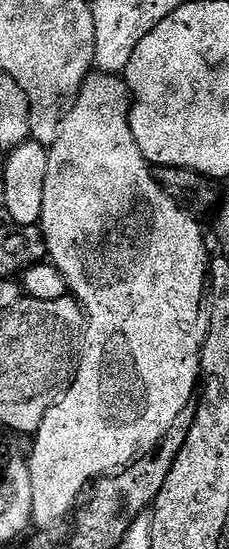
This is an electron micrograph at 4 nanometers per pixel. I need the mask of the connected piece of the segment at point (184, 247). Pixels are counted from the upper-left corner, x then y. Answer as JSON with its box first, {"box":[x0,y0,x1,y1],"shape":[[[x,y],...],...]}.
{"box":[27,73,210,529],"shape":[[[116,73],[89,74],[76,95],[76,104],[72,106],[67,119],[60,126],[58,141],[54,141],[48,148],[46,185],[42,185],[42,217],[38,226],[44,235],[47,258],[52,266],[58,269],[58,273],[62,273],[62,277],[68,280],[68,290],[72,298],[84,308],[86,322],[82,328],[82,362],[70,386],[53,402],[51,409],[46,413],[42,425],[31,440],[32,455],[27,456],[30,485],[34,493],[32,522],[40,529],[55,528],[59,519],[64,519],[67,515],[69,518],[78,500],[93,481],[119,471],[121,467],[128,466],[132,460],[140,458],[154,445],[158,445],[158,441],[162,441],[162,437],[171,429],[174,421],[178,421],[178,413],[185,411],[193,402],[202,379],[200,354],[204,348],[204,338],[208,336],[206,280],[210,275],[210,254],[208,255],[208,247],[204,244],[204,235],[196,224],[199,223],[197,216],[189,215],[164,192],[156,179],[153,164],[148,163],[142,149],[138,149],[138,141],[134,141],[131,118],[132,104],[127,82]]]}

